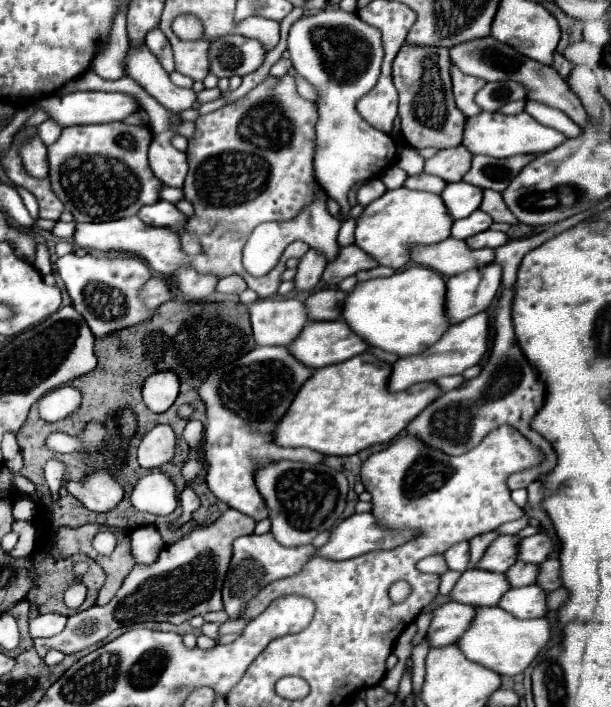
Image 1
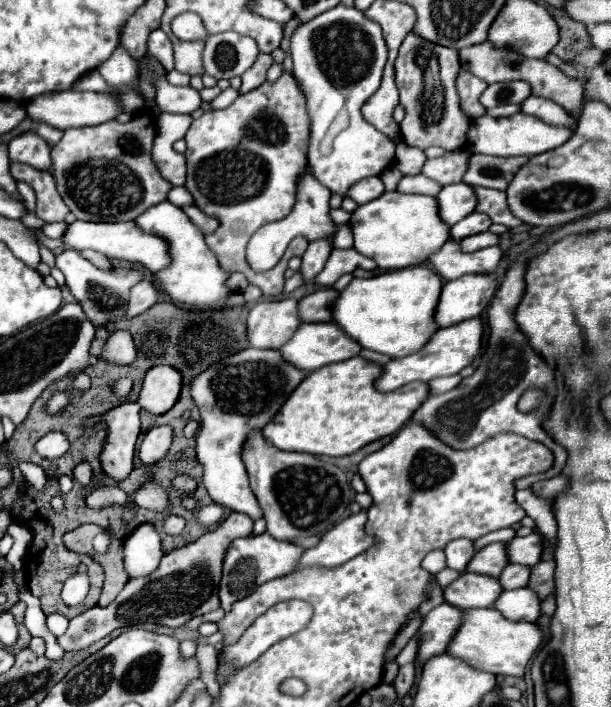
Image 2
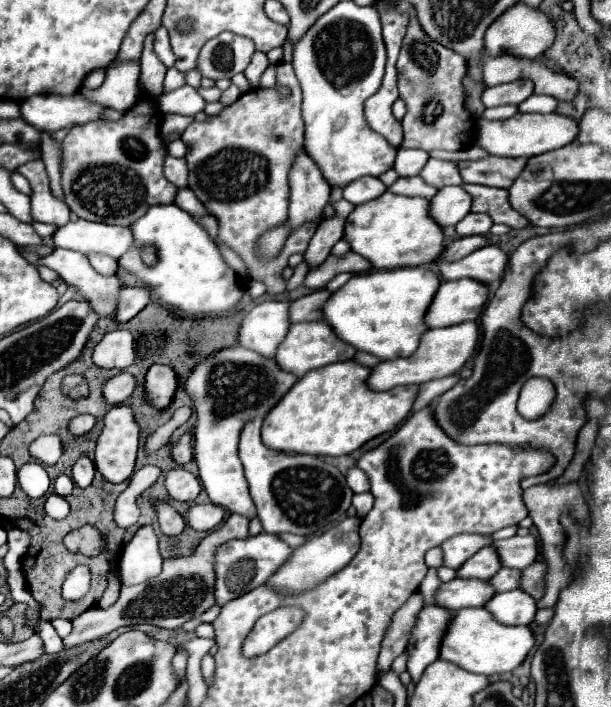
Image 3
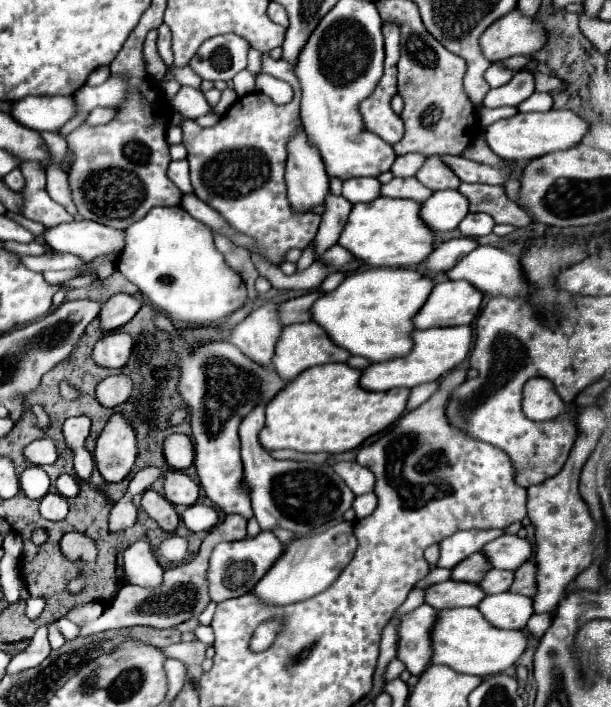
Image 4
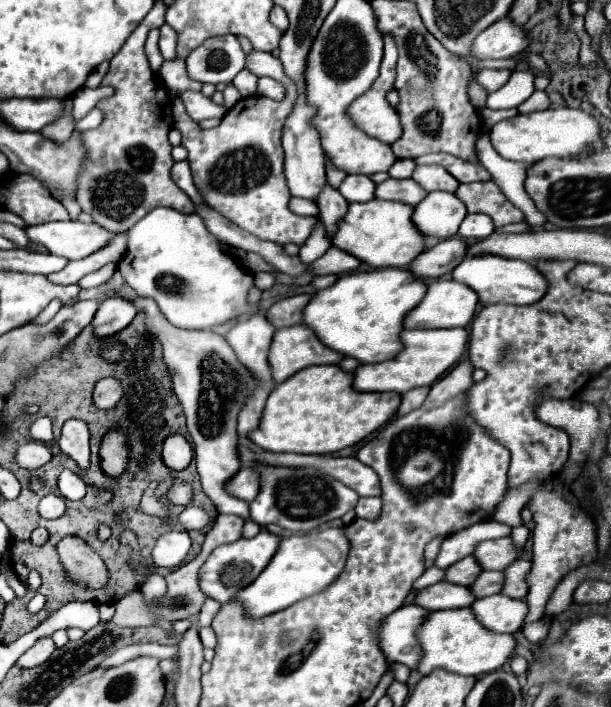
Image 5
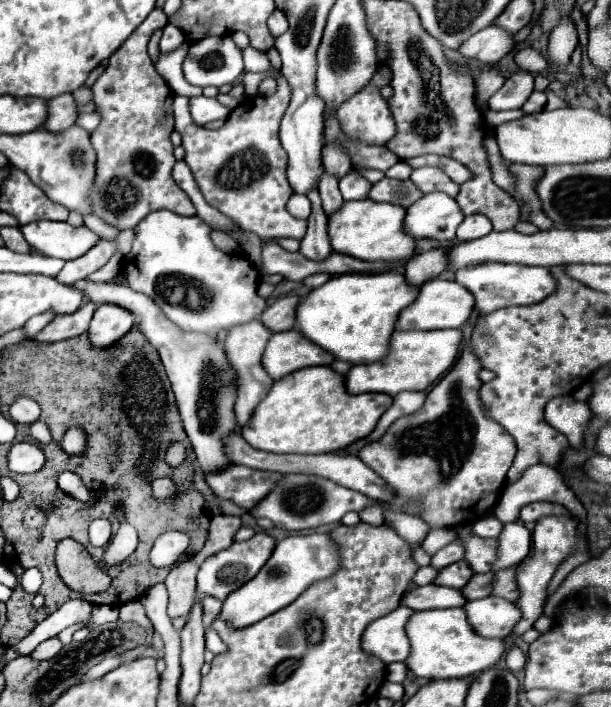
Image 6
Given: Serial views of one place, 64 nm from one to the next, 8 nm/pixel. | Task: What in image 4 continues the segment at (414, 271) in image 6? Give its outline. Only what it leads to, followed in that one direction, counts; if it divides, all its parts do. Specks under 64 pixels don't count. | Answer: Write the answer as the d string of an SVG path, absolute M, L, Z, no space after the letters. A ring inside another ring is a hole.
M452 238L438 244L432 254L424 260L426 272L448 272L454 264L460 262L468 252L476 248L476 240L472 238Z

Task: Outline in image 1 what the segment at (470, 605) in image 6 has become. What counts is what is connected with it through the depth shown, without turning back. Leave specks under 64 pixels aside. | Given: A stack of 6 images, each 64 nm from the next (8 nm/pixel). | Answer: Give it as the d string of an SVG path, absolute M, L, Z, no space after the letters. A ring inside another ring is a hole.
M536 584L510 588L498 606L516 618L542 618L546 614L546 592Z

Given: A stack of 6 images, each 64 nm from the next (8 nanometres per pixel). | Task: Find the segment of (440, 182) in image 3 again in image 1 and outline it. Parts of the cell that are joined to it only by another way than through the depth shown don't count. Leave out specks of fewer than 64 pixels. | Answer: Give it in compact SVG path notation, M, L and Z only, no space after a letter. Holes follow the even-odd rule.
M464 146L446 148L446 150L440 150L434 158L426 160L424 172L438 176L446 182L458 182L468 172L470 160L472 160L472 154Z

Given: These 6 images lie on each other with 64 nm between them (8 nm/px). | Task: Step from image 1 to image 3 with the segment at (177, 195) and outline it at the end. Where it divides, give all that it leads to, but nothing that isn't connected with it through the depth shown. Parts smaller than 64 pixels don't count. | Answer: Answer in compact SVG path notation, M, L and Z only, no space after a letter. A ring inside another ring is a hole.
M188 188L178 190L178 196L174 200L174 204L182 210L186 210L188 214L192 214L194 218L202 218L202 216L210 216L210 212L204 208L204 204L200 204L200 200L196 200L196 194Z

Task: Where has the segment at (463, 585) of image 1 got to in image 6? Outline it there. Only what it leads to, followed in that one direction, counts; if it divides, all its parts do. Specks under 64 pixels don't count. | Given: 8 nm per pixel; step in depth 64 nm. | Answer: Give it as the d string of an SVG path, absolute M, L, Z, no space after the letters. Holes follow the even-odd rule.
M428 584L428 586L416 586L414 590L406 592L402 604L412 610L434 610L434 608L464 606L466 600L460 590Z

